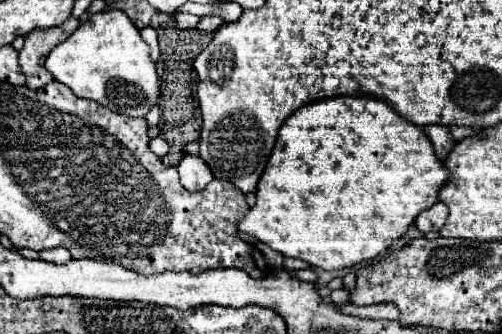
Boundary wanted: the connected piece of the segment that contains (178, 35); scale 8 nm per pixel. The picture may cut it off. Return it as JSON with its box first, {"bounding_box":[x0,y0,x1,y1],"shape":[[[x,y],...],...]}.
{"bounding_box":[159,27,213,165],"shape":[[[175,27],[173,29],[159,29],[159,47],[161,47],[163,63],[165,63],[165,69],[161,75],[159,129],[171,147],[171,153],[161,159],[165,165],[177,165],[185,155],[185,145],[199,139],[201,113],[199,113],[199,105],[195,99],[197,77],[195,77],[193,61],[211,43],[211,37],[213,37],[213,33],[203,33],[197,29],[187,29],[187,31],[179,31]]]}

